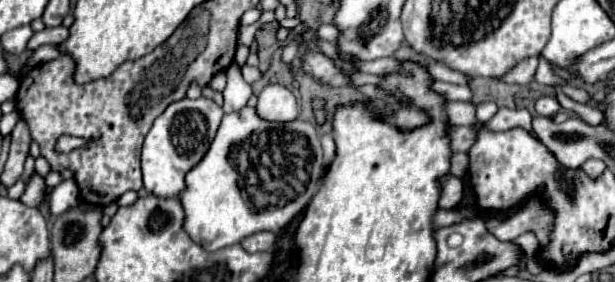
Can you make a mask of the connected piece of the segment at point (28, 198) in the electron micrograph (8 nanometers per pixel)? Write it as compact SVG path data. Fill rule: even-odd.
M34 174L30 182L26 182L26 192L20 198L20 202L24 202L26 206L40 206L44 200L44 178L40 174Z

